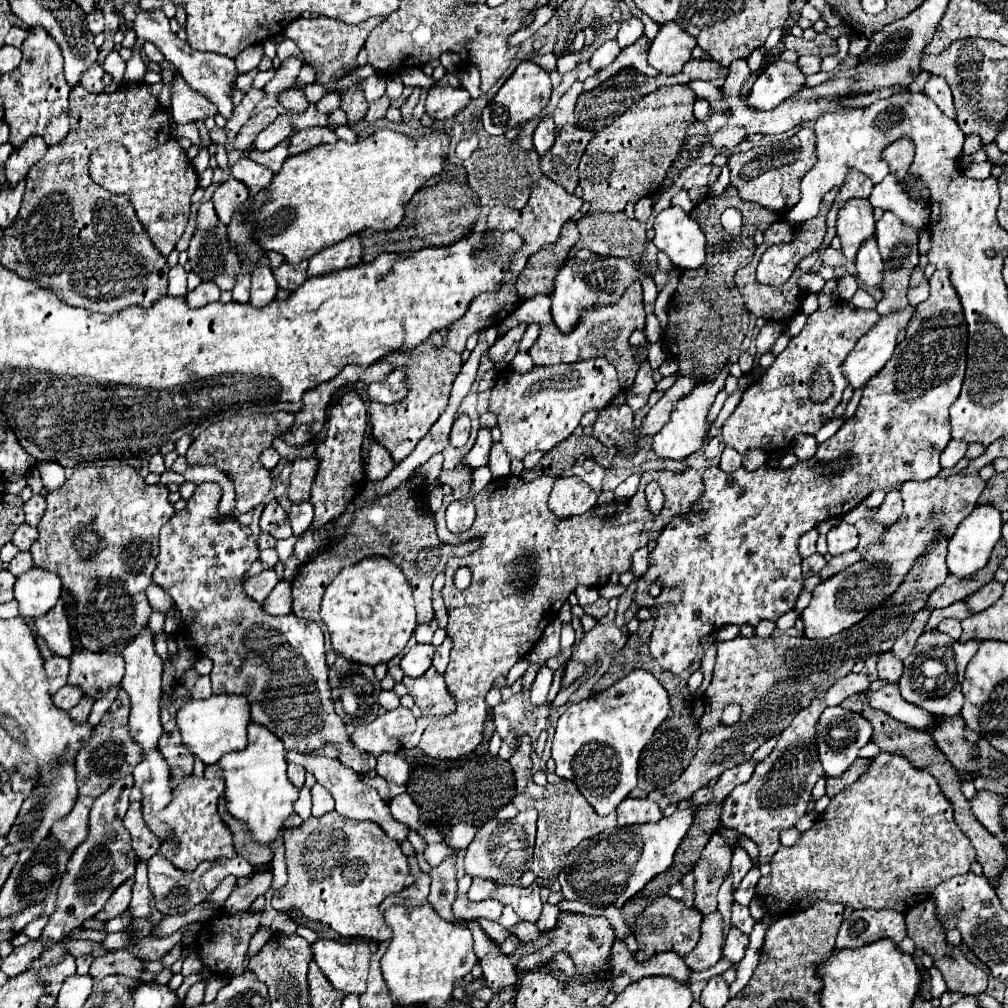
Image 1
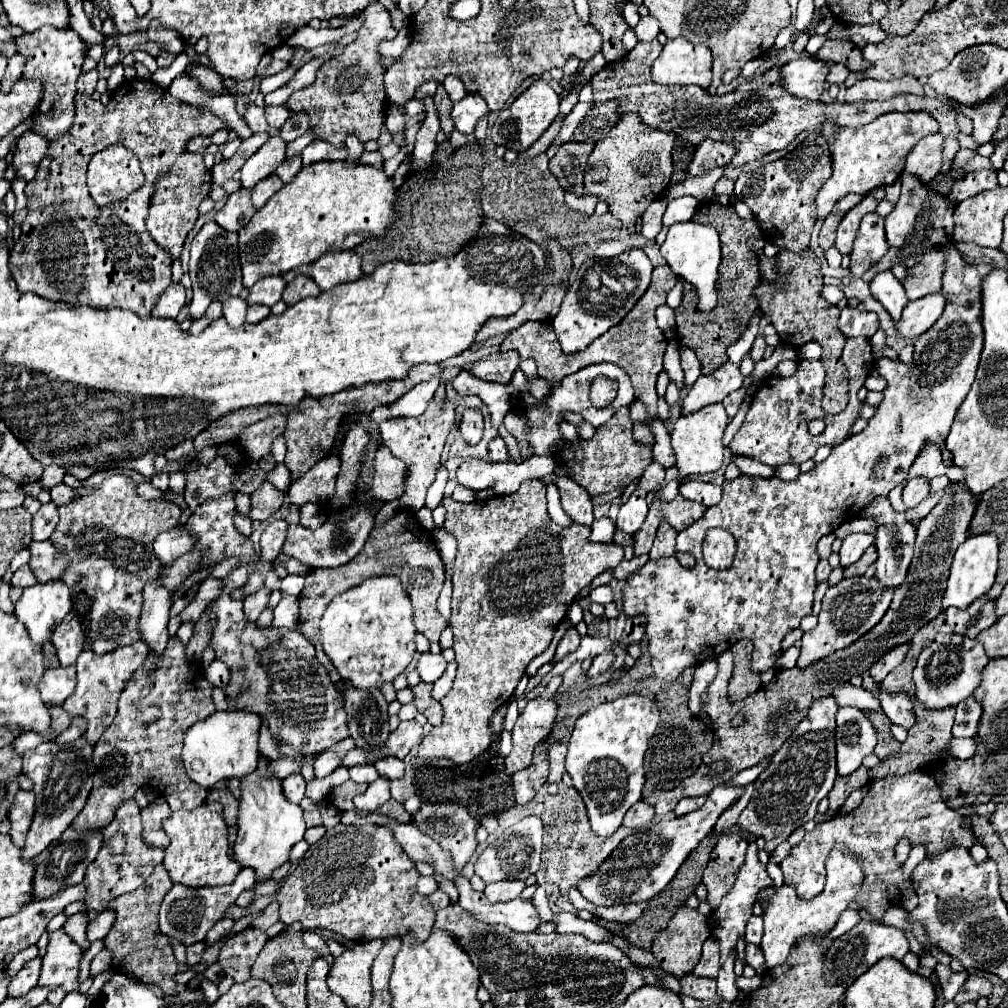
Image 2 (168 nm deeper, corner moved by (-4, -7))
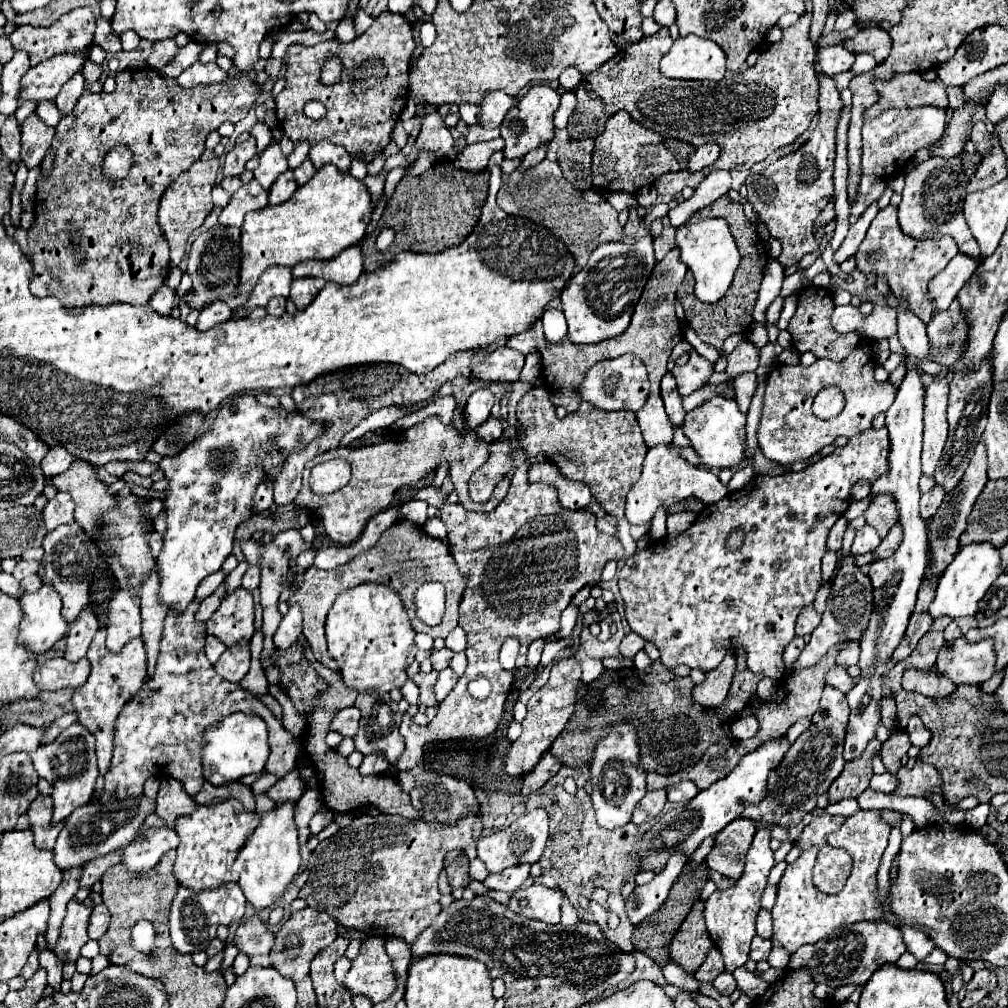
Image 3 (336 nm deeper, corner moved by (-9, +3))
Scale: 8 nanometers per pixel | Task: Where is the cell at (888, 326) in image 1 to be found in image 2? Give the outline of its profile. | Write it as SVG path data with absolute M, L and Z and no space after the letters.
M941 292L929 294L925 298L919 298L915 302L909 302L899 318L895 322L895 332L899 338L913 340L925 330L931 328L931 324L941 316L945 308L945 296Z

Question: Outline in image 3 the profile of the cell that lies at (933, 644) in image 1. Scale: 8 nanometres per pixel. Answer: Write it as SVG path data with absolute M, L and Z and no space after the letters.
M966 636L946 642L938 654L936 670L946 674L954 684L982 684L996 672L992 644L992 638L972 644Z

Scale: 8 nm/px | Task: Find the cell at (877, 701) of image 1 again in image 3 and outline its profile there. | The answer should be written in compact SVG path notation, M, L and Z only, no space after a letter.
M836 666L830 672L826 672L826 686L832 686L832 688L846 694L854 686L854 682L852 682L852 678L848 676L848 672L842 666Z

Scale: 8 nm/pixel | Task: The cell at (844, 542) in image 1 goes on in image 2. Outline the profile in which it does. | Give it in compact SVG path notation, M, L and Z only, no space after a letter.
M849 534L839 550L839 558L841 558L841 566L849 566L853 562L859 560L859 556L875 542L873 534Z

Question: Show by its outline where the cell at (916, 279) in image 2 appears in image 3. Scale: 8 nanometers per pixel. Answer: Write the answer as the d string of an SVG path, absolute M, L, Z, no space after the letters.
M886 206L878 212L870 230L856 252L856 268L864 274L874 272L876 276L886 276L890 284L890 294L898 300L904 300L916 316L928 326L934 316L934 304L928 298L930 280L946 268L946 264L958 254L958 246L954 238L932 238L932 240L914 240L906 236L898 226L898 212L894 206Z

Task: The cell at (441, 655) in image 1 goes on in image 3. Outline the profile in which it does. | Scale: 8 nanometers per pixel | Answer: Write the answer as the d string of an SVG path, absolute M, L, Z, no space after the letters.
M446 668L446 670L440 672L438 682L436 682L436 686L434 686L434 694L436 694L436 702L438 702L438 704L450 694L450 690L456 686L456 682L458 682L458 676L456 676L450 668Z

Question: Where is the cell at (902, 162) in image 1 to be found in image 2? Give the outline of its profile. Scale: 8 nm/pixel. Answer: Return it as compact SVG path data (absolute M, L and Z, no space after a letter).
M933 134L919 140L919 144L907 154L903 172L919 178L921 182L931 182L941 168L941 142L941 134Z

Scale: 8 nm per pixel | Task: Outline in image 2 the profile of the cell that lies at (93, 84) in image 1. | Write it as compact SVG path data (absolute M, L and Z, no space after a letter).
M93 68L89 72L83 72L79 78L77 78L77 92L79 94L93 94L95 92L95 84L97 84L97 78L99 78L99 72Z

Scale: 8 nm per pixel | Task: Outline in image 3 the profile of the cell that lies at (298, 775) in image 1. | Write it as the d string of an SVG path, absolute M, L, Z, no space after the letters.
M292 770L284 780L278 780L268 792L266 796L274 802L288 802L288 800L298 800L304 792L304 782L298 774L298 770Z

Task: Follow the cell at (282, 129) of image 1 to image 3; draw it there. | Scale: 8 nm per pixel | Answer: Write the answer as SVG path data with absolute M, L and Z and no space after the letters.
M272 142L262 154L260 154L260 164L254 170L254 178L262 184L264 190L268 190L276 178L288 170L288 160L282 154L280 146L276 142Z

